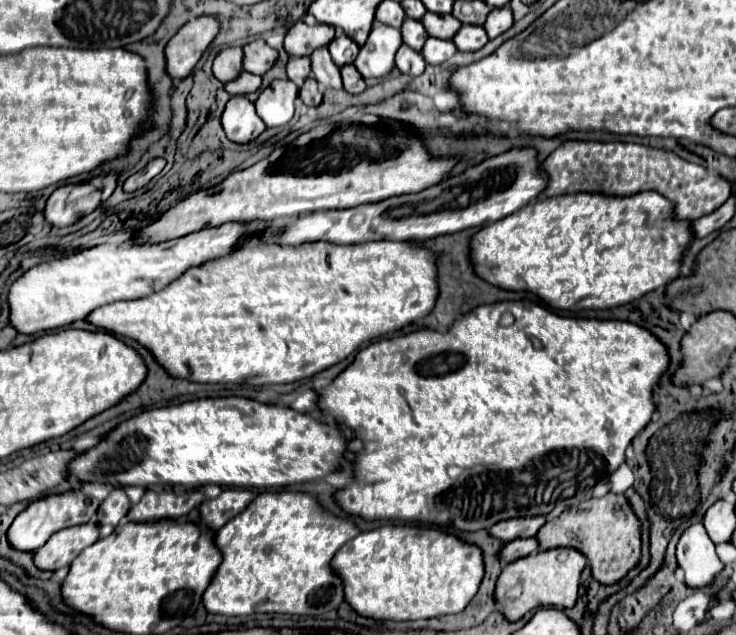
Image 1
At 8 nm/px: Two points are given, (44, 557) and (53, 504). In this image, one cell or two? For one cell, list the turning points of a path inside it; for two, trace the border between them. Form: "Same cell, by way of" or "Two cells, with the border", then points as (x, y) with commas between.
Two cells, with the border (33, 554), (40, 547), (43, 547), (48, 542), (48, 539), (51, 539), (51, 536), (55, 535), (58, 531), (96, 520)

